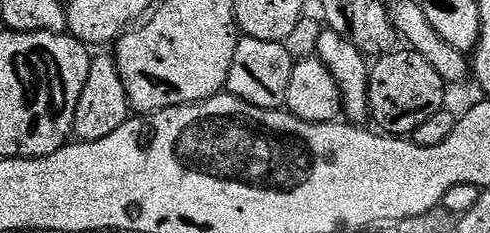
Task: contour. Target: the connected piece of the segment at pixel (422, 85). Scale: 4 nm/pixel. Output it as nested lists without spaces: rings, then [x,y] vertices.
[[[402,48],[381,55],[375,62],[369,78],[369,115],[383,133],[395,137],[411,135],[429,116],[443,109],[446,83],[424,56]]]

